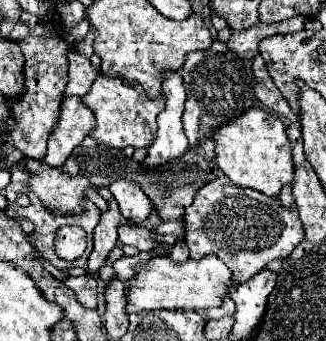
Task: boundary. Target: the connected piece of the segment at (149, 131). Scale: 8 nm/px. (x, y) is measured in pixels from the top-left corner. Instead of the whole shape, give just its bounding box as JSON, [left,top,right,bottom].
[82,74,166,148]

